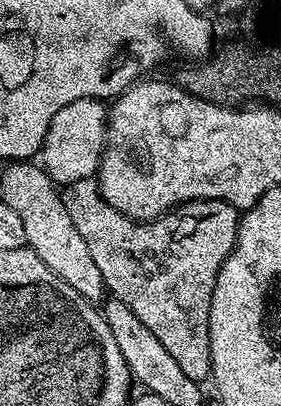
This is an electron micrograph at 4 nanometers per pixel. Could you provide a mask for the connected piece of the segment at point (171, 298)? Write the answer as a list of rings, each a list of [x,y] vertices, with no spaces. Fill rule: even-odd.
[[[92,180],[64,186],[61,198],[67,207],[67,215],[71,215],[71,223],[75,223],[79,235],[83,235],[83,243],[87,243],[87,247],[91,251],[91,259],[95,259],[95,267],[99,267],[99,275],[103,275],[106,290],[116,300],[127,303],[127,307],[131,307],[131,311],[135,311],[135,316],[150,329],[151,335],[155,335],[155,339],[159,339],[159,343],[163,343],[164,349],[172,355],[175,363],[179,363],[179,367],[186,373],[187,379],[198,383],[208,382],[213,371],[211,367],[211,335],[209,334],[211,295],[215,291],[215,279],[219,275],[227,255],[231,253],[237,242],[239,210],[234,205],[226,203],[226,201],[187,201],[175,209],[170,209],[167,213],[162,213],[161,216],[155,217],[151,221],[134,221],[133,218],[115,211],[115,207],[111,207],[111,203],[107,203],[107,199],[103,199],[101,190],[97,188]]]

